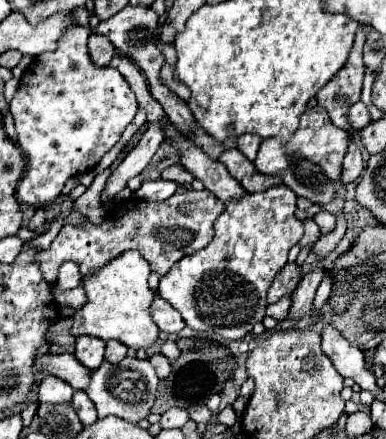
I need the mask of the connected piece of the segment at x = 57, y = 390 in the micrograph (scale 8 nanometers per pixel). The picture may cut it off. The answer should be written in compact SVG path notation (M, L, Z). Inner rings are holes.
M44 377L36 387L38 403L64 403L72 399L72 393L74 389L70 387L70 383L58 377Z

